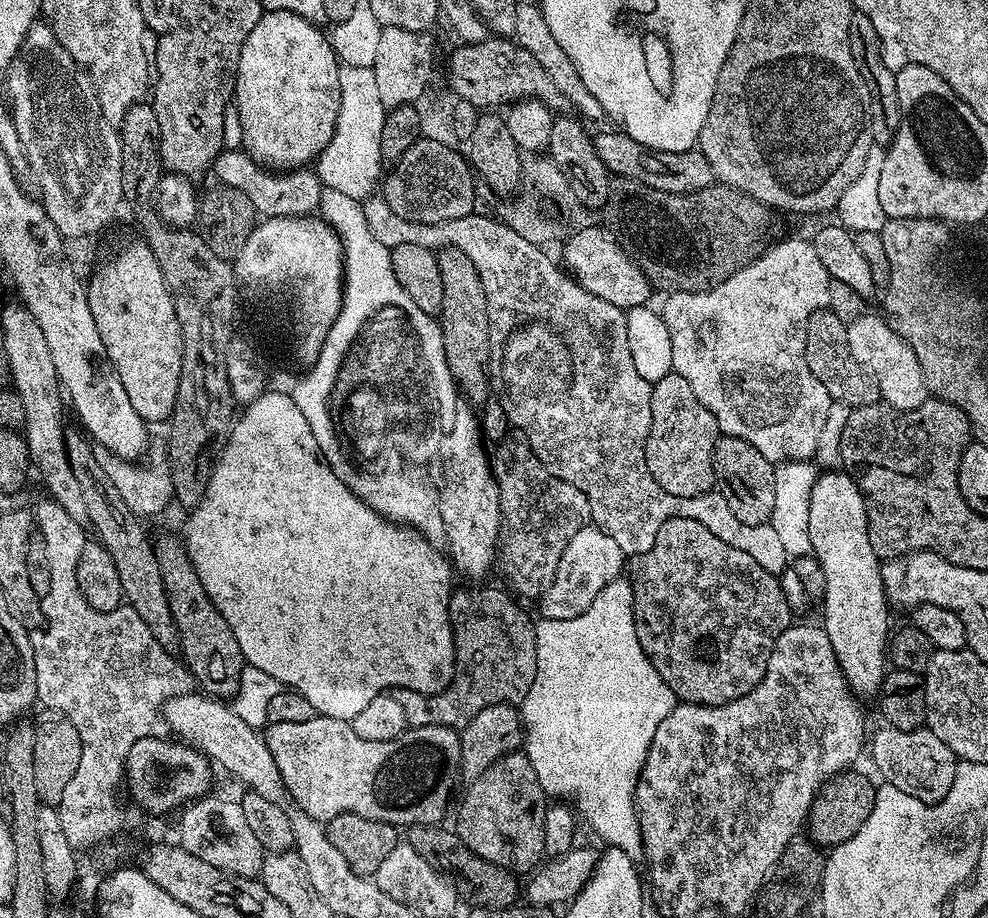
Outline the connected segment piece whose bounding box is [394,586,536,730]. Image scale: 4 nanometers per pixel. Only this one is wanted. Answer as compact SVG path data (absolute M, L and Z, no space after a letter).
M484 586L457 587L452 593L452 601L448 604L448 612L452 616L452 637L456 643L456 672L452 676L450 686L436 696L418 694L405 688L395 689L394 695L402 705L406 714L406 722L413 728L422 726L446 726L463 730L478 714L478 710L486 710L486 706L495 704L519 705L534 686L536 673L536 624L528 621L528 616L515 604L517 601L503 587L480 588Z

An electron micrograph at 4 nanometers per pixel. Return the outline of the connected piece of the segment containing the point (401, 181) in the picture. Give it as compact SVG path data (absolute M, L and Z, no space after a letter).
M420 137L414 142L402 158L393 163L393 168L383 177L380 184L380 195L390 210L400 218L415 224L438 225L445 224L447 221L454 221L456 218L466 217L475 211L476 204L476 176L467 157L460 151L452 150L448 145L436 138Z

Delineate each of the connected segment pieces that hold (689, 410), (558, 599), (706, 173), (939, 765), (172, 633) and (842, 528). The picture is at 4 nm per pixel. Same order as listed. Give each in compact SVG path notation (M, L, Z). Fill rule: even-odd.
M671 371L666 378L655 381L650 398L652 420L646 426L644 438L644 461L654 478L654 482L666 494L682 498L701 496L713 491L716 471L712 465L712 455L718 429L714 414L698 402L698 394L682 378L682 374Z
M595 526L578 530L578 534L570 538L569 545L562 552L554 582L550 582L550 590L546 590L546 594L538 601L539 615L546 620L578 618L578 614L582 614L590 606L590 602L598 598L600 591L621 575L624 563L626 564L625 554L618 550L618 542L614 542L610 534Z
M622 130L612 131L616 132L595 133L594 139L598 154L613 177L630 178L634 182L642 182L642 186L654 186L654 190L662 190L675 196L697 192L713 184L712 167L710 162L706 162L706 154L702 154L699 147L694 147L690 150L678 150L677 152L674 150L654 150L650 146L642 146L642 142L634 142L634 138L630 138Z
M880 726L876 733L871 733L872 764L880 771L880 780L886 784L898 786L906 794L921 800L923 804L936 804L950 790L954 782L958 758L927 726L921 726L903 732L897 728Z
M69 427L65 431L66 458L70 458L74 478L78 478L78 486L82 486L82 498L86 501L90 528L92 524L93 530L96 531L93 532L95 539L104 544L110 558L114 558L114 570L118 570L118 582L122 582L127 607L133 608L138 618L142 618L142 622L150 626L150 634L158 638L158 642L167 652L175 653L178 648L178 637L153 541L150 536L148 540L147 530L140 525L143 524L141 517L132 513L129 506L126 506L118 494L117 487L110 482L106 471L102 470L93 441L79 427L76 428Z
M824 470L816 477L814 490L810 494L810 546L811 555L815 556L822 566L824 575L822 627L824 633L830 638L830 646L834 646L834 658L838 658L840 674L857 698L875 697L886 675L886 653L890 639L890 627L888 628L890 605L884 593L884 583L880 573L882 562L874 554L874 546L870 546L864 496L860 493L860 487L843 470Z

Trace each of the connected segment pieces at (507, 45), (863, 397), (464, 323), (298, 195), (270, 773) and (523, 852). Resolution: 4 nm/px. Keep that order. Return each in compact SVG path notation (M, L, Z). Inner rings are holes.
M489 38L477 44L460 44L448 64L452 88L459 99L470 102L479 110L496 110L518 100L540 100L547 108L564 114L569 111L568 99L554 86L550 74L538 66L534 54L512 38Z
M827 310L812 313L806 326L806 362L810 366L810 374L826 386L826 390L837 404L847 404L849 409L881 403L880 391L875 380L868 375L850 354L848 345L848 325L843 324L834 314Z
M442 248L436 252L438 270L442 273L442 310L438 317L440 333L444 335L444 353L448 369L455 380L457 389L468 391L468 396L477 402L483 402L490 395L490 318L486 306L486 290L482 290L482 278L478 278L478 270L474 270L474 262L466 258L466 254L457 248Z
M225 150L216 158L215 172L217 176L215 179L221 185L234 187L246 194L253 203L254 210L261 217L310 216L320 207L322 185L319 176L311 167L269 170L243 150L237 150L237 152Z
M189 690L164 703L162 720L177 732L175 735L183 743L204 753L213 765L221 764L234 779L241 780L247 791L262 794L262 798L275 804L285 803L282 776L278 774L277 763L263 735L257 729L246 726L246 722L242 722L242 718L238 718L223 699Z
M520 750L506 754L467 787L468 793L460 804L460 813L456 816L456 824L454 823L454 831L461 844L478 854L478 858L486 858L486 862L494 862L494 866L502 866L507 872L521 874L520 872L527 873L535 869L544 856L544 819L549 801L542 786L538 786L538 774L534 774L530 758Z

